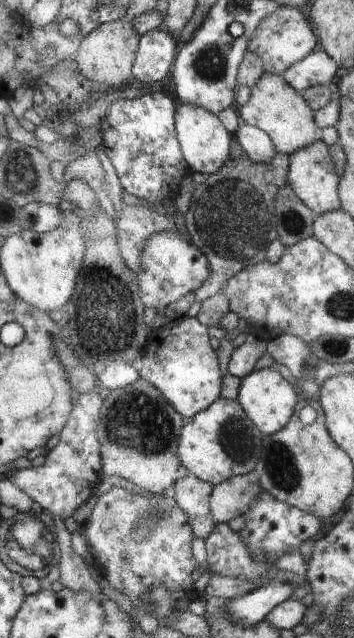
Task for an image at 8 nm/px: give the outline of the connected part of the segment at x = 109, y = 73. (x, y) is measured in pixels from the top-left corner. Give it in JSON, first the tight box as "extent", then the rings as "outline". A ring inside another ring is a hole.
{"extent":[77,19,142,90],"outline":[[[127,19],[116,20],[100,26],[95,34],[88,35],[77,55],[81,73],[95,83],[106,84],[110,90],[126,87],[134,78],[133,71],[139,54],[142,36],[134,22]]]}

